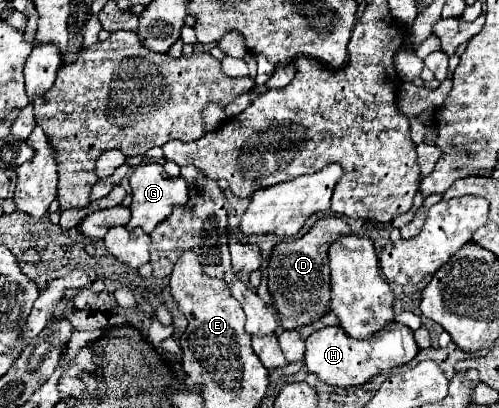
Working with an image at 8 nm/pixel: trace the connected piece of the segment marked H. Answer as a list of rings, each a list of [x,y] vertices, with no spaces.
[[[393,322],[391,328],[385,328],[367,340],[355,340],[347,336],[339,326],[325,326],[313,332],[305,340],[305,344],[307,344],[307,350],[305,350],[307,370],[315,374],[321,382],[333,384],[333,386],[361,386],[379,372],[389,372],[393,368],[399,368],[411,362],[419,352],[413,332],[407,326],[397,322]]]

